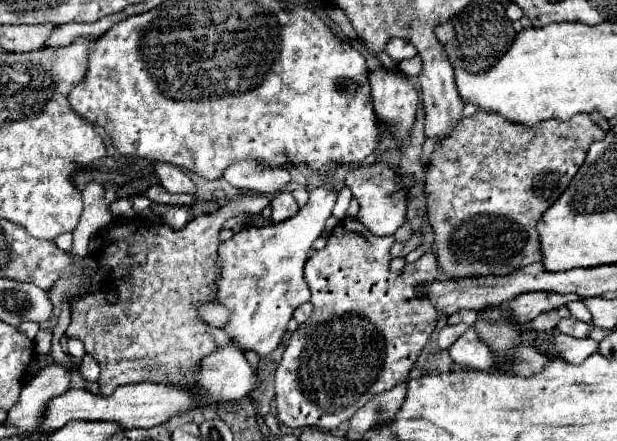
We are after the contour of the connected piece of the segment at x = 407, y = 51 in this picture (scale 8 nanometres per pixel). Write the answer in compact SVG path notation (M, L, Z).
M393 39L393 41L389 41L389 45L385 47L385 51L387 51L387 55L395 63L401 63L405 59L413 59L417 55L417 49L409 41L405 41L405 39Z

